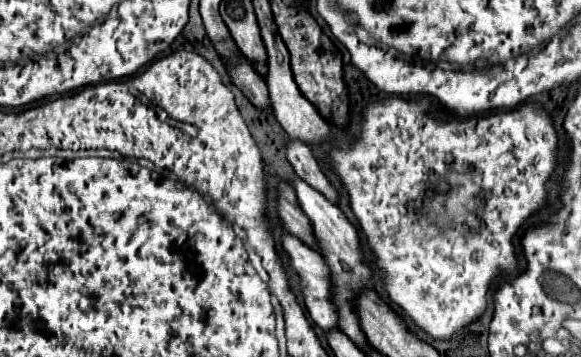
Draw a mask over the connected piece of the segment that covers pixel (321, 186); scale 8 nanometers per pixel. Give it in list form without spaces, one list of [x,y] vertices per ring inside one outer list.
[[[288,138],[288,156],[286,158],[292,164],[292,168],[300,180],[310,184],[314,190],[322,192],[326,196],[326,200],[330,200],[332,204],[338,204],[338,200],[340,200],[338,190],[322,174],[316,158],[312,156],[312,150],[306,144]]]

